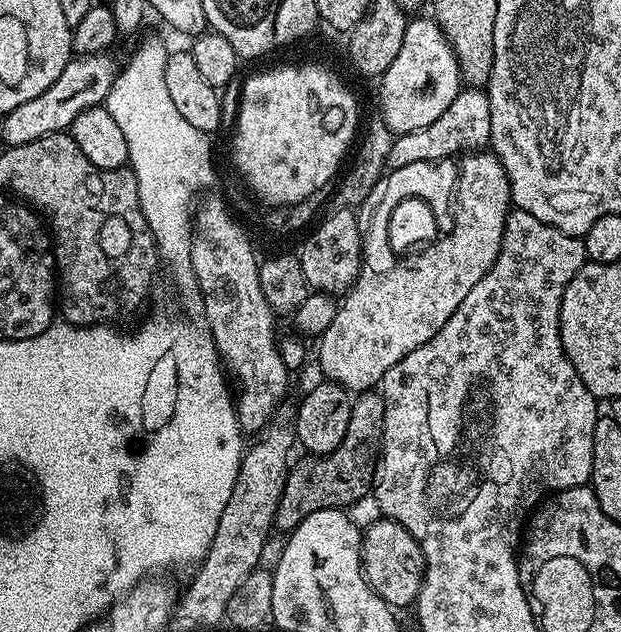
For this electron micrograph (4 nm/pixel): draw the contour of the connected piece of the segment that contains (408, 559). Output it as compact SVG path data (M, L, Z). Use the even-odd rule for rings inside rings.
M386 517L370 522L362 532L361 563L365 578L372 589L390 608L412 606L421 590L425 571L425 556L421 543L398 521Z

